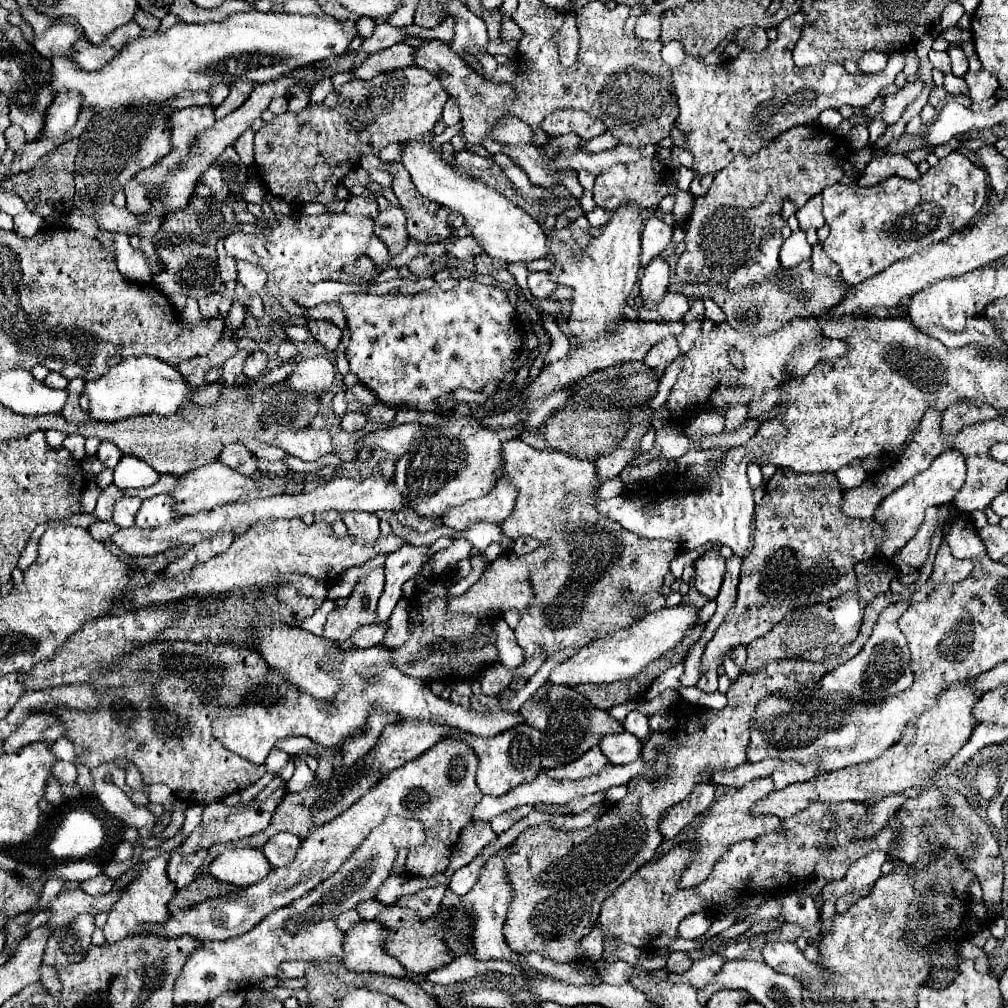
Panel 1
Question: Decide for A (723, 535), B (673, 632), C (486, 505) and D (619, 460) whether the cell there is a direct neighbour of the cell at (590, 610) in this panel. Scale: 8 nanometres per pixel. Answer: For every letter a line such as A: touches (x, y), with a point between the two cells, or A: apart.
A: touches (628, 529)
B: touches (632, 623)
C: touches (515, 497)
D: touches (595, 475)

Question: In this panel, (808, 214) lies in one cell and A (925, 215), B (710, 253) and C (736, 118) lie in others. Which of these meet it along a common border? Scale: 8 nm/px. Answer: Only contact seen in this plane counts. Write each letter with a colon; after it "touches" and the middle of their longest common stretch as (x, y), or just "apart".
A: touches (822, 207)
B: touches (806, 201)
C: apart

